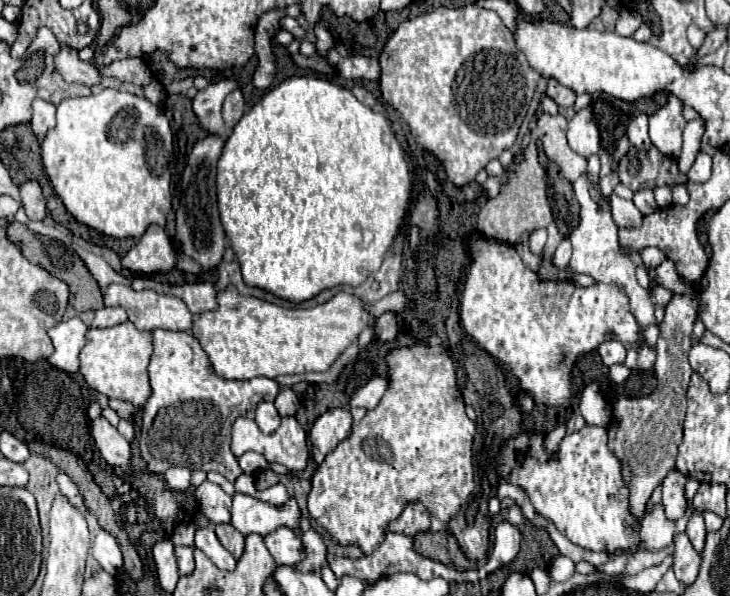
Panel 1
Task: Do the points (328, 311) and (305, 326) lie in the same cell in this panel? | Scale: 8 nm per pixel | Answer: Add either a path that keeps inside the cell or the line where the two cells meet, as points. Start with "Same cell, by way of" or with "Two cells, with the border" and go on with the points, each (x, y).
Same cell, by way of (317, 320)

